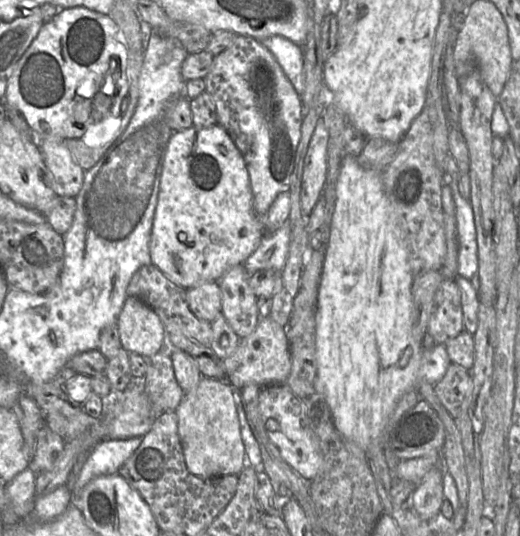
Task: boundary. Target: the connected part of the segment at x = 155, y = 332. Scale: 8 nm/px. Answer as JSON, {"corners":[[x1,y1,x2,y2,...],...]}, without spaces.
{"corners":[[127,296,116,321,121,347,151,356,166,346,165,328,154,310,140,299]]}

